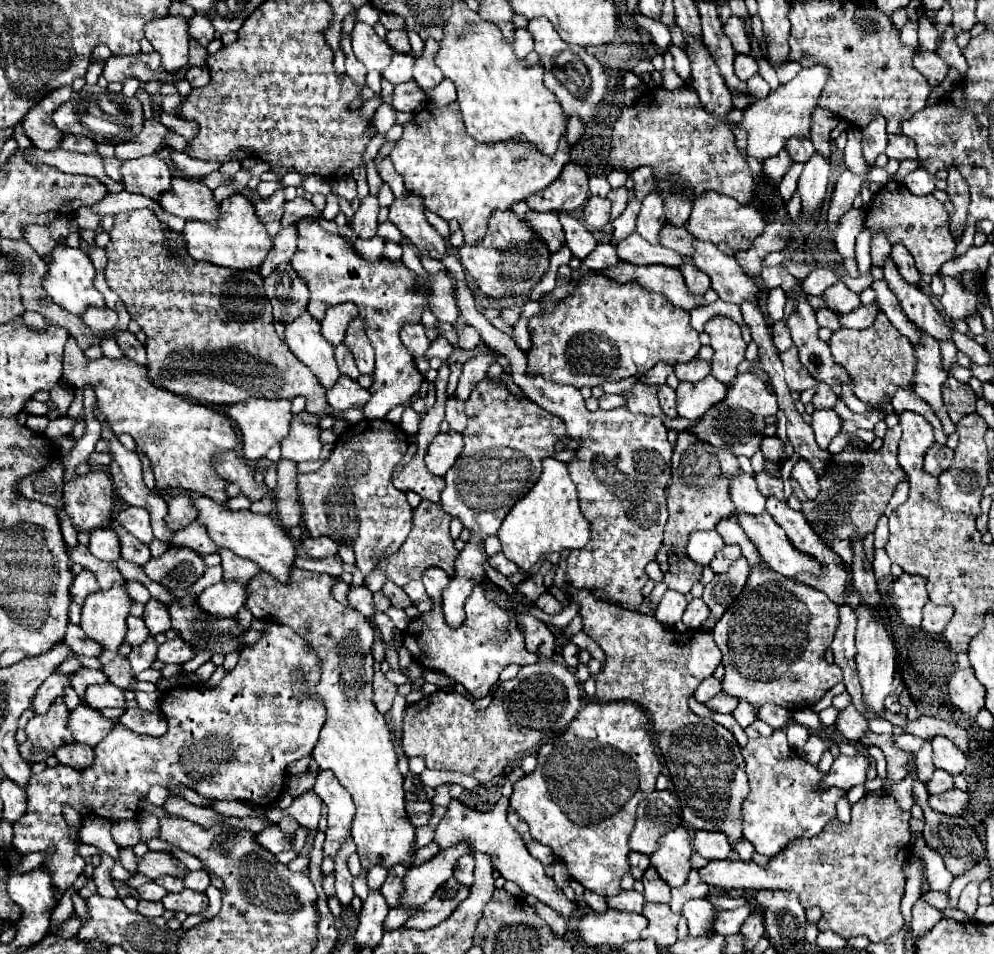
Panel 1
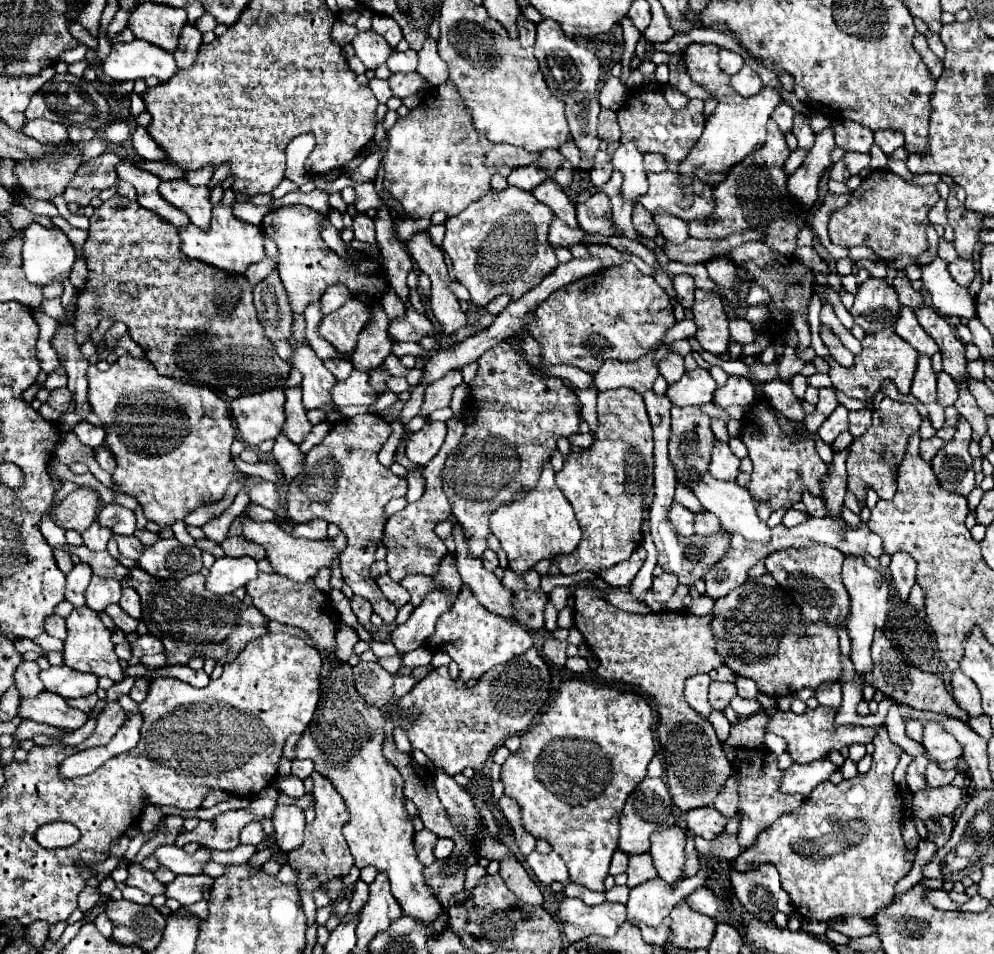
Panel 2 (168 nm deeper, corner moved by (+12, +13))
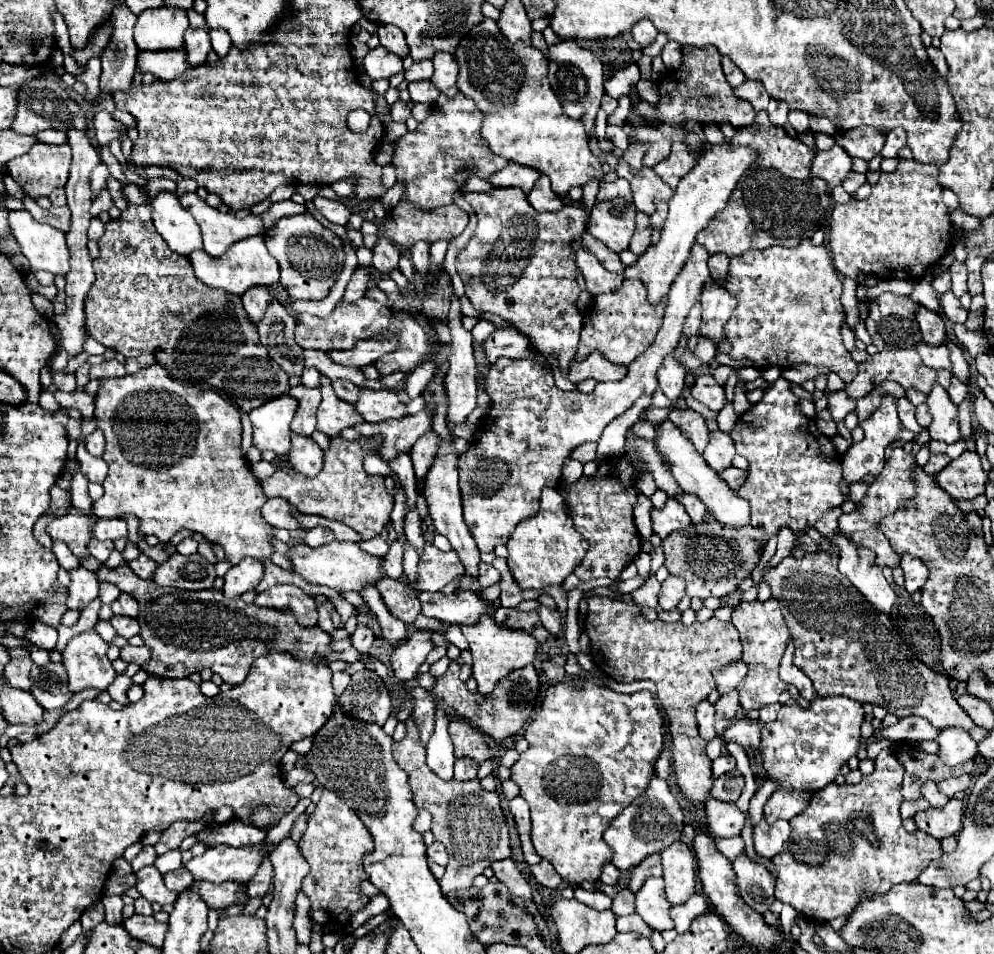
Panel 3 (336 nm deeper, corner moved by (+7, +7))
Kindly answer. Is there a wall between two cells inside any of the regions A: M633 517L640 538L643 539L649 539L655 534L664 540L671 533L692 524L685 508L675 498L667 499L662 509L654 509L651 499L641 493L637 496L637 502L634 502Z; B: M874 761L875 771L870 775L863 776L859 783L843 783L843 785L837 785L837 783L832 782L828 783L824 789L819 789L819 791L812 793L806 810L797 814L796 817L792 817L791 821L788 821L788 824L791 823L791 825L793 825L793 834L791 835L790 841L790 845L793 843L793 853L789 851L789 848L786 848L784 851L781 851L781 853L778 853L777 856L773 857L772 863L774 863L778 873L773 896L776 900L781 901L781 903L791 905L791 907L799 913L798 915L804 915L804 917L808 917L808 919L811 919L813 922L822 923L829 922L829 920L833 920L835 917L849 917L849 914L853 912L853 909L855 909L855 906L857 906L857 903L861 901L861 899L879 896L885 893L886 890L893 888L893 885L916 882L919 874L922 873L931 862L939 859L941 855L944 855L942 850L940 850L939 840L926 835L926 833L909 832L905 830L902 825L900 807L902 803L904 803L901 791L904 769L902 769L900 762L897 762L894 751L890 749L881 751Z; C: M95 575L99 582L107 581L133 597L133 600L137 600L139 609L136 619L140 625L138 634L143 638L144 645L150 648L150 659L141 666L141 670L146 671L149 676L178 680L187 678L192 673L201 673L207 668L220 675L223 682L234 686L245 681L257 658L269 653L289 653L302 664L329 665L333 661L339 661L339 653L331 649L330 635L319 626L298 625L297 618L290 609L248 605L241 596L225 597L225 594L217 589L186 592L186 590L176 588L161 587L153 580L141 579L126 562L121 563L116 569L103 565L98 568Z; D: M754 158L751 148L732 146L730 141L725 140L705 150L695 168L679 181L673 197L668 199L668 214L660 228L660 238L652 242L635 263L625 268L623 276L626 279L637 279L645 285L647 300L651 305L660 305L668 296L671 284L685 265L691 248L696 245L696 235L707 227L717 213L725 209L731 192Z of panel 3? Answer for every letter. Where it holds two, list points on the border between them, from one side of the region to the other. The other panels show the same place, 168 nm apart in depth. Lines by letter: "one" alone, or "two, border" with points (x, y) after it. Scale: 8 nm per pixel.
A: two, border (653, 509), (649, 511), (649, 519), (651, 530), (654, 533)
B: one
C: one
D: one

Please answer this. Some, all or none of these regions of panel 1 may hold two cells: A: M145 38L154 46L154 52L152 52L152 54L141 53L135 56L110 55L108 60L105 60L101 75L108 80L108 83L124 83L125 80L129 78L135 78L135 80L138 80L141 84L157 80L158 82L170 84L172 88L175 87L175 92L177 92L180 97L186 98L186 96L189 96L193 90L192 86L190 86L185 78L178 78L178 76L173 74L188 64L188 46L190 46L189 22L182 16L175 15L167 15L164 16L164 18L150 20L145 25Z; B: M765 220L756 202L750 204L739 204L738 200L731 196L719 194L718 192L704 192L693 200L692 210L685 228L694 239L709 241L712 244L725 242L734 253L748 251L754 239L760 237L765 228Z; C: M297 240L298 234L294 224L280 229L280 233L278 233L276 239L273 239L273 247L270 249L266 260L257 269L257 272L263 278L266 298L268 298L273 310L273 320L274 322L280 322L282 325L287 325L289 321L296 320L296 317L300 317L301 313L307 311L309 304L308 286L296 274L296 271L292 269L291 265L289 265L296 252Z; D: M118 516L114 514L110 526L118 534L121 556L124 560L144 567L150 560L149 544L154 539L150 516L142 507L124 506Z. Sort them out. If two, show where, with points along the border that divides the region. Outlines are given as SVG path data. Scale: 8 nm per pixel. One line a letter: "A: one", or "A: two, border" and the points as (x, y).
A: two, border (154, 51), (160, 57), (161, 66), (172, 73)
B: one
C: two, border (288, 264), (281, 264), (268, 277), (263, 279)
D: two, border (113, 520), (117, 521), (132, 535), (147, 545)

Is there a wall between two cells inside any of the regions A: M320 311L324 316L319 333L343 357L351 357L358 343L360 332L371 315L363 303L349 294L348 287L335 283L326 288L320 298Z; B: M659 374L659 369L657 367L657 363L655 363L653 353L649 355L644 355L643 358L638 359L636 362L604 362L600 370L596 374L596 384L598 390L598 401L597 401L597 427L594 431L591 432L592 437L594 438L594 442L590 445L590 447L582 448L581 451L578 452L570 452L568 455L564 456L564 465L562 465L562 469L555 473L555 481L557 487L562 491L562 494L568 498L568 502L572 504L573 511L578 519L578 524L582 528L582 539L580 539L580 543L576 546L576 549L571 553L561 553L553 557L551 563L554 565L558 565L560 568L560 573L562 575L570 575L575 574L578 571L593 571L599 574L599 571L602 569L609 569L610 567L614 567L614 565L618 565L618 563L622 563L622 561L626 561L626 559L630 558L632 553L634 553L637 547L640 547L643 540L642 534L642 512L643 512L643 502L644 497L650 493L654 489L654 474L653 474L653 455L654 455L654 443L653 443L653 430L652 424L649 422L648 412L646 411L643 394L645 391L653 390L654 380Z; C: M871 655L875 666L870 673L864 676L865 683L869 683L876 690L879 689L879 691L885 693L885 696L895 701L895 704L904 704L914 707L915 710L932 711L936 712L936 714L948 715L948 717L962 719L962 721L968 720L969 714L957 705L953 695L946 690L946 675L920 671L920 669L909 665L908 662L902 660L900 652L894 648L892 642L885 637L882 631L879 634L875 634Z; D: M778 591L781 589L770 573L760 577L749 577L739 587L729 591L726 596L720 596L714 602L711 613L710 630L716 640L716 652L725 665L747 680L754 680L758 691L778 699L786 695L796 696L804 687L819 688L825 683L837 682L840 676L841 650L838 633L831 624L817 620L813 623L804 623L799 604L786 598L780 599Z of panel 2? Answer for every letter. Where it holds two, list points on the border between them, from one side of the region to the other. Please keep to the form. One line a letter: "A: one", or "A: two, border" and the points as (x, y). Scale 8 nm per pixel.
A: two, border (352, 298), (350, 297), (337, 310), (324, 316)
B: two, border (599, 392), (601, 390), (626, 387), (642, 394)
C: one
D: one

